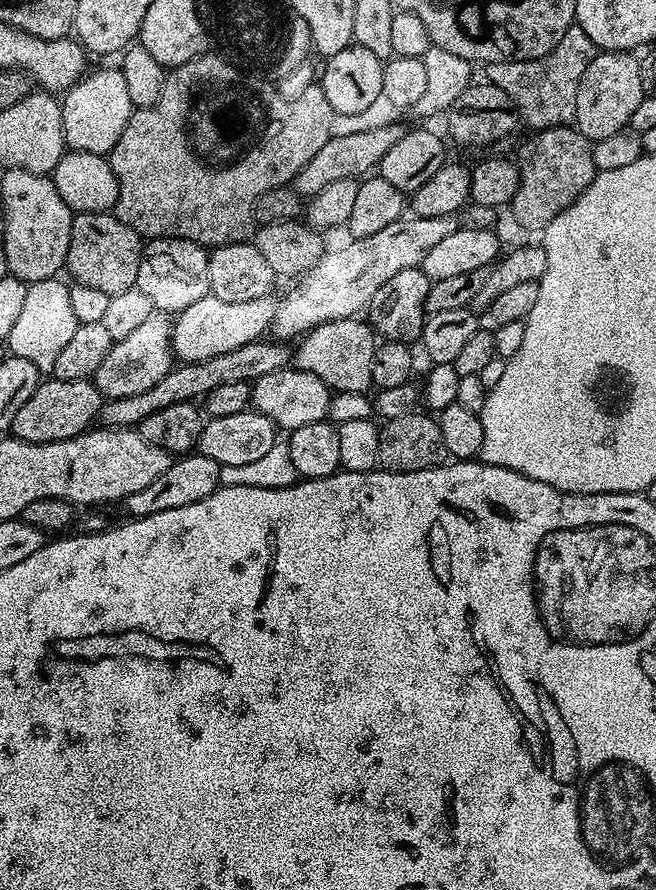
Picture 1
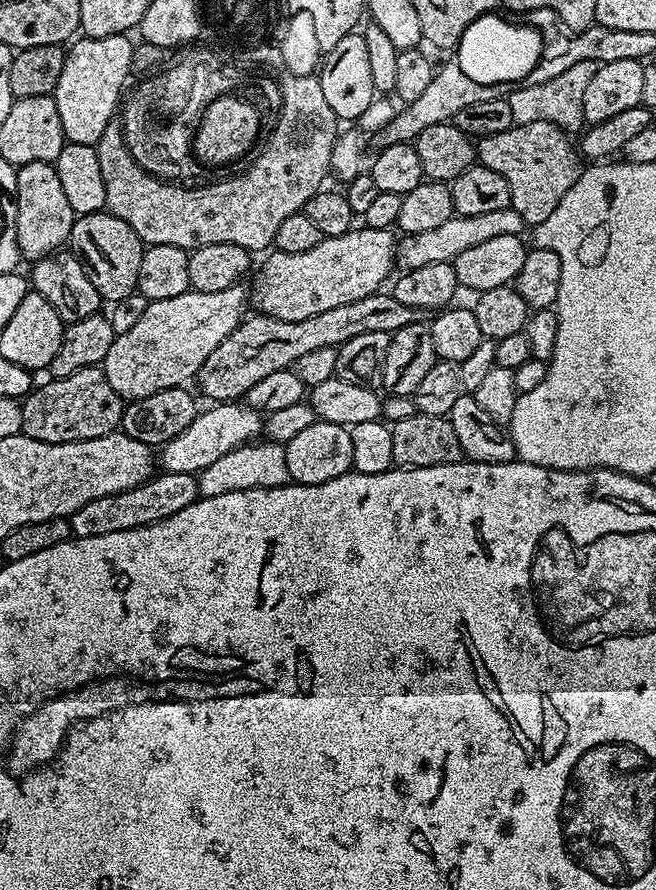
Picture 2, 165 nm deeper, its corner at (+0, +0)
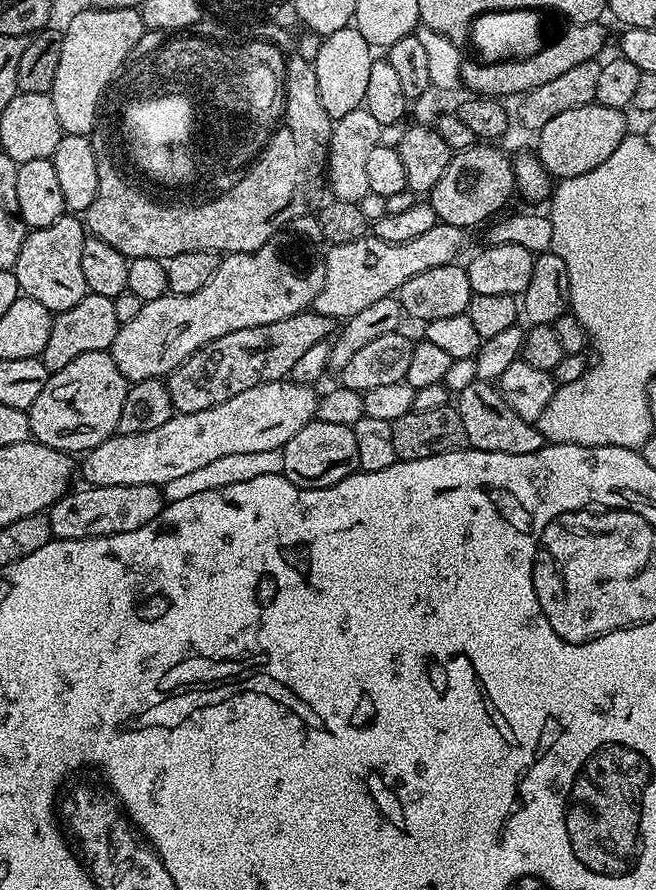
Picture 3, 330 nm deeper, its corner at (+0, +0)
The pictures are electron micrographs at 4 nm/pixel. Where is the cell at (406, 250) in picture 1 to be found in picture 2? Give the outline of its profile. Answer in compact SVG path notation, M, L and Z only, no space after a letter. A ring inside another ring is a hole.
M507 208L506 210L493 210L486 214L474 214L473 216L452 215L450 222L438 226L434 230L425 230L423 234L407 234L399 241L396 249L395 263L401 264L401 269L411 270L418 266L430 266L430 262L451 262L456 259L462 250L468 250L470 246L478 246L481 242L487 242L489 238L498 238L501 234L514 234L520 236L525 231L524 219L518 214L518 210Z

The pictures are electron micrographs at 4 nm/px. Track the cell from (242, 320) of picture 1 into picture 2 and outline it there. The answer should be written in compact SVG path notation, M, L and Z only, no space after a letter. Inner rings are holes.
M356 226L346 234L321 238L314 250L302 254L269 251L252 288L250 284L251 307L282 322L302 322L302 318L314 318L314 314L381 291L380 283L391 274L396 259L398 240L392 234L386 228Z

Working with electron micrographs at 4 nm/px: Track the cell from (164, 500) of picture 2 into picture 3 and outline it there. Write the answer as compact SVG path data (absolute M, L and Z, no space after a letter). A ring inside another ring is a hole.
M155 484L78 488L69 491L68 495L53 504L46 513L52 535L57 540L89 540L138 530L150 523L164 509L166 503L163 491Z

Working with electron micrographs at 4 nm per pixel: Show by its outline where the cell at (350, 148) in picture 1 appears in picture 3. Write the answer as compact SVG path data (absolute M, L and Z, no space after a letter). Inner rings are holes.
M600 22L572 24L553 44L545 43L532 55L507 58L499 63L487 63L483 67L484 77L480 80L479 91L485 96L497 98L516 95L519 97L538 86L543 86L545 82L551 82L561 74L566 74L566 70L571 70L573 66L582 66L582 62L597 59L601 55L599 52L603 50L604 43L608 40L608 32L602 25L603 23Z

